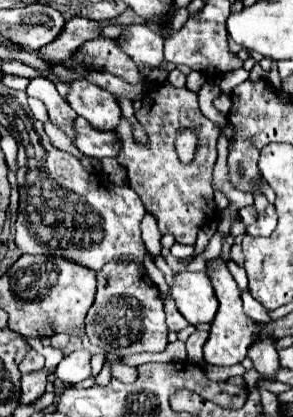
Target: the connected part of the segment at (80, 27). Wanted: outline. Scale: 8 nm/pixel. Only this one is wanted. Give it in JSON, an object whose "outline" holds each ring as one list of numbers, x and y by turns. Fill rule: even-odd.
{"outline":[[69,16,61,34,53,42,49,42,49,46,43,46,37,50,39,58,45,60,47,64,61,62,61,58,69,58,69,54,73,54,73,50,77,50,83,42,99,36,99,28,105,24,107,22,95,22,81,16]]}

